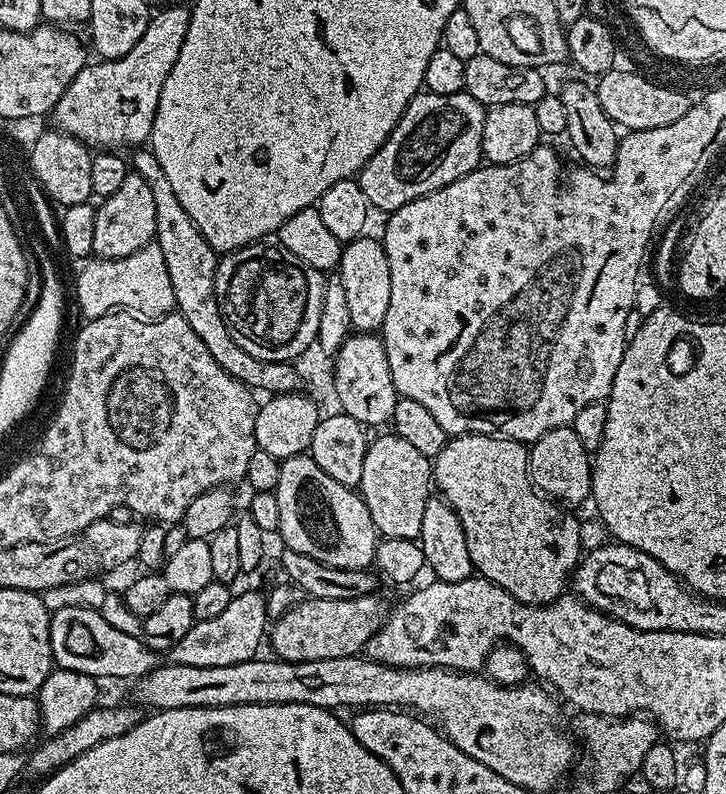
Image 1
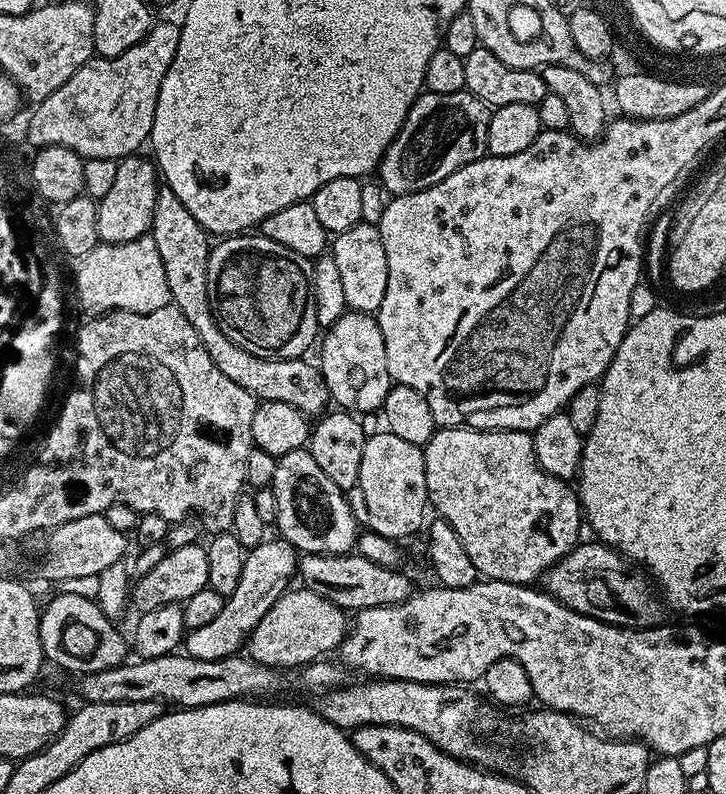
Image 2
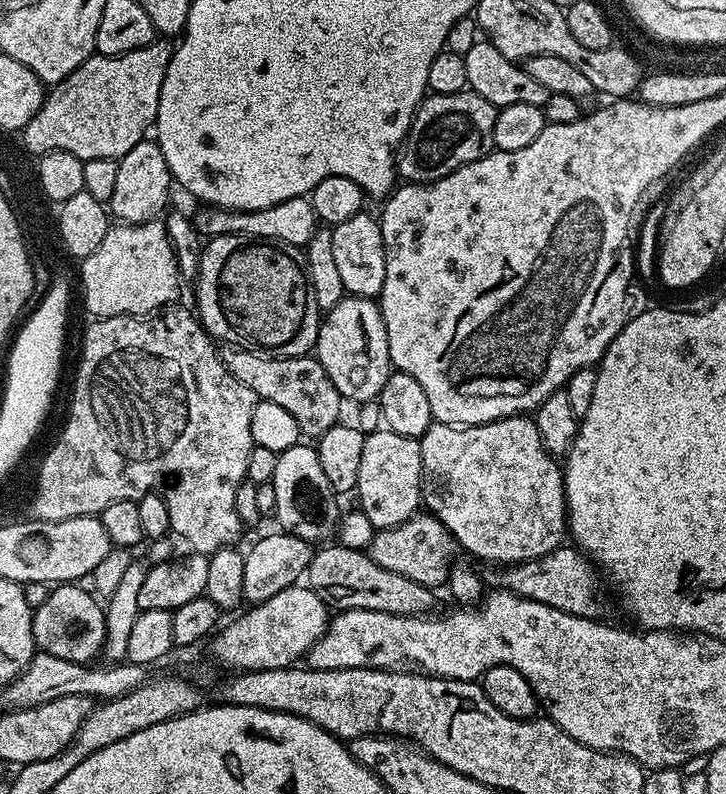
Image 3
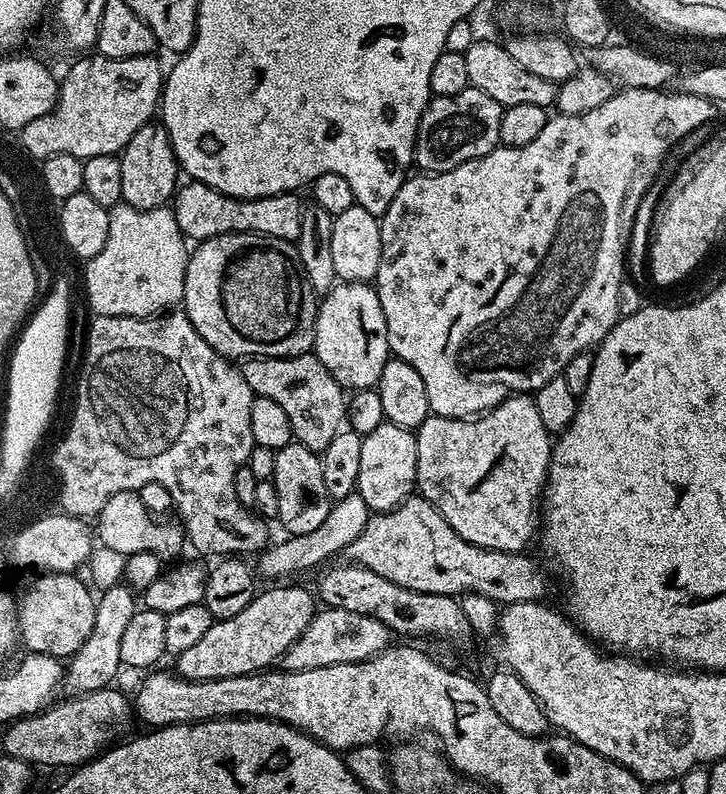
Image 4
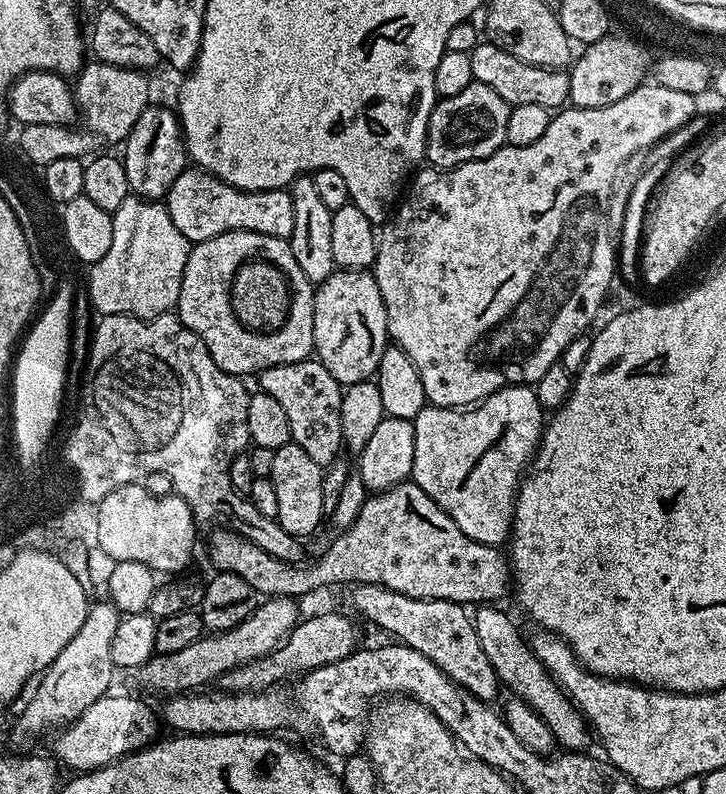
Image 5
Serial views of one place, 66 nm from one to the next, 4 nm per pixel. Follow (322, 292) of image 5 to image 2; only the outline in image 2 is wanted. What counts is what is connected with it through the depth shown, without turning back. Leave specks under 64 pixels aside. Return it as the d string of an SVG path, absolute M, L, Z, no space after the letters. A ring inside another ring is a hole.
M345 311L344 316L323 333L319 348L318 367L324 375L329 397L335 403L337 400L341 409L353 414L379 413L394 381L386 366L386 342L382 342L382 330L375 315Z

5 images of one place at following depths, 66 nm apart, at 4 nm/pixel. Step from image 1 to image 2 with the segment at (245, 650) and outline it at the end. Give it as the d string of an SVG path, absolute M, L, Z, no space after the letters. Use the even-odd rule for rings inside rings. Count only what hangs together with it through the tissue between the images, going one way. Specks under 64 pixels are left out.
M266 538L258 547L247 549L238 586L225 599L218 618L214 618L214 622L206 626L191 629L185 635L182 648L187 655L207 660L237 655L245 647L258 622L265 617L266 610L270 610L270 606L274 606L274 602L278 602L278 598L282 598L282 594L289 591L293 583L291 580L297 575L298 553L287 540L275 539Z

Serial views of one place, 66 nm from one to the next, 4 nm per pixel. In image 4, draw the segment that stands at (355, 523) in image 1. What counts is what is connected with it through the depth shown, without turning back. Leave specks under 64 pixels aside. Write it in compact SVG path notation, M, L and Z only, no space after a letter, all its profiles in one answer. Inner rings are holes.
M298 443L288 444L284 448L275 449L276 461L272 481L278 490L278 520L284 523L285 533L293 536L310 534L310 530L318 530L326 514L330 514L333 500L326 494L326 481L322 479L322 466L317 453L306 450L306 446Z

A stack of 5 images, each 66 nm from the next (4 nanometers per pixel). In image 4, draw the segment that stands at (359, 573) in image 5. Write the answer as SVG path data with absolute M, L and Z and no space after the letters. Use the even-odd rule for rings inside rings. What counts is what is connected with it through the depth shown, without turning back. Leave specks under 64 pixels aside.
M419 494L406 497L394 510L369 515L366 530L362 530L358 538L354 538L354 542L346 550L346 556L351 563L372 570L398 586L420 591L422 594L459 597L461 594L477 592L490 598L498 606L507 606L531 600L543 601L544 591L548 588L548 580L544 577L543 570L528 557L528 554L486 550L466 542L456 533L454 526L450 526L450 522L446 522L446 518L438 514L436 507Z

